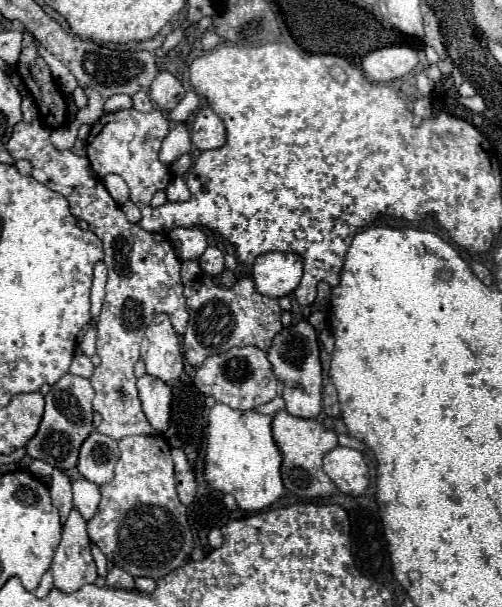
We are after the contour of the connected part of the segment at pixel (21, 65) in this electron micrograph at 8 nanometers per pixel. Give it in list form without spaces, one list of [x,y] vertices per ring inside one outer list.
[[[24,33],[24,43],[22,43],[22,53],[16,65],[26,89],[34,97],[38,111],[40,111],[40,121],[50,127],[58,129],[64,125],[64,113],[66,113],[66,103],[64,95],[58,89],[46,61],[38,55],[34,37],[30,33]]]

